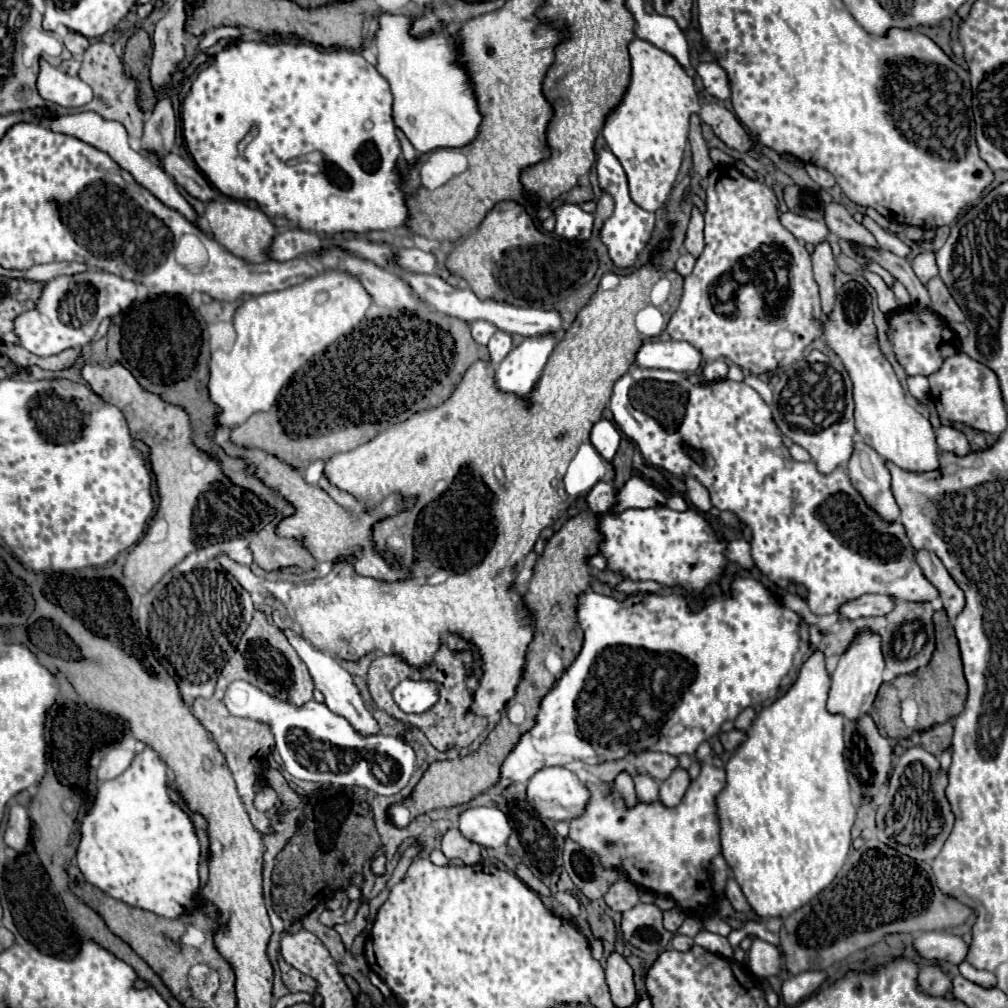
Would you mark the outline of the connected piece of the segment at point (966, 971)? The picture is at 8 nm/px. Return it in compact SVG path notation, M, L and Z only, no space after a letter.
M962 961L958 965L958 971L964 979L976 983L976 985L982 985L982 987L996 987L996 977L990 973L990 971L980 971L976 967L972 967L968 961Z

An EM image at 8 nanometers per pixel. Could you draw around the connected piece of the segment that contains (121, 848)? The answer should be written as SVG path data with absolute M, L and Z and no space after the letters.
M150 747L122 775L106 781L82 819L76 863L84 879L110 897L174 919L190 907L190 897L200 887L200 845L190 813L170 801L168 781L168 769Z

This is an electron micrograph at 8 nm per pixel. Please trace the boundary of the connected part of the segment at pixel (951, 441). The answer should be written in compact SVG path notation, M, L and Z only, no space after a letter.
M940 425L936 429L936 443L938 443L938 449L956 451L956 455L966 455L970 449L966 435L950 425Z

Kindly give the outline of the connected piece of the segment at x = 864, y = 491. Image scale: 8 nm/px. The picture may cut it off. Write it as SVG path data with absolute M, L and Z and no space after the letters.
M862 441L854 443L854 451L848 461L848 475L852 479L852 485L860 491L860 495L864 495L866 503L874 511L878 511L888 521L898 519L900 509L892 499L888 469L872 447Z

